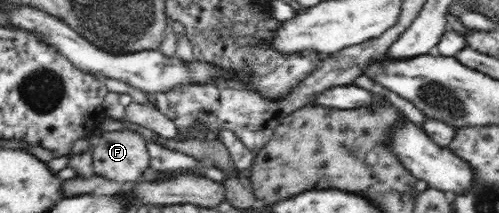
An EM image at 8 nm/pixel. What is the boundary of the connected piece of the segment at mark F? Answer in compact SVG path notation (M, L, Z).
M131 130L104 132L92 147L96 174L126 183L138 182L150 168L148 142Z

